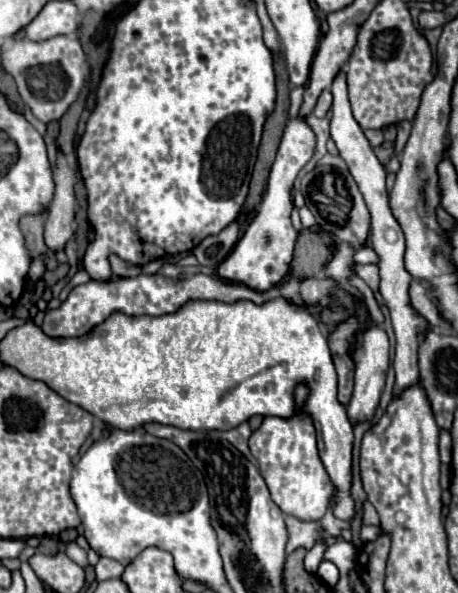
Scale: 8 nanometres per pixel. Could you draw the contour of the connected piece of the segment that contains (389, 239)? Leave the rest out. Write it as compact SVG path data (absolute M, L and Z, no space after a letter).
M339 71L337 77L333 79L331 85L331 93L333 93L333 117L331 117L331 137L339 149L341 159L347 163L363 199L365 205L371 213L371 247L375 249L377 257L379 257L379 291L381 297L389 309L389 317L391 317L391 325L395 331L395 359L393 359L393 369L395 369L395 387L393 387L393 397L397 397L397 393L403 393L405 389L409 389L409 385L417 385L419 383L419 369L417 369L417 347L421 343L421 335L425 333L425 329L429 329L429 321L413 309L411 299L409 299L409 285L411 279L409 273L405 273L405 235L401 233L401 227L397 223L397 219L393 217L391 211L391 203L389 203L389 191L385 185L387 173L385 167L377 161L369 141L363 135L363 129L357 125L351 105L349 105L349 95L347 95L347 79L345 79L345 71Z

